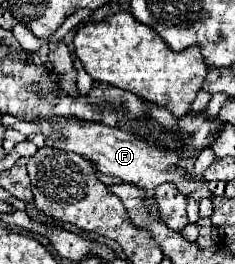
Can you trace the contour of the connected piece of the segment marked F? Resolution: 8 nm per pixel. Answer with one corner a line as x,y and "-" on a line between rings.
50,117
34,121
40,131
48,137
48,147
56,147
62,151
74,151
88,161
96,163
96,169
104,175
120,177
124,183
136,183
142,189
156,189
162,183
174,183
182,195
192,195
196,201
202,197
210,197
210,189
206,185
198,185
194,179
194,162
196,157
180,157
176,153
158,151
150,143
138,139
132,133
126,133
118,127
108,127
94,121
82,121
78,117

